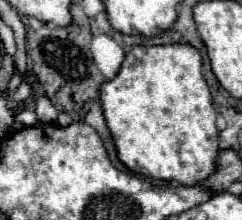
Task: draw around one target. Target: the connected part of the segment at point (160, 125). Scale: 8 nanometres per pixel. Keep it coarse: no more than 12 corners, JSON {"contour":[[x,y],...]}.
{"contour":[[187,44],[135,46],[101,86],[119,160],[195,186],[217,110]]}

